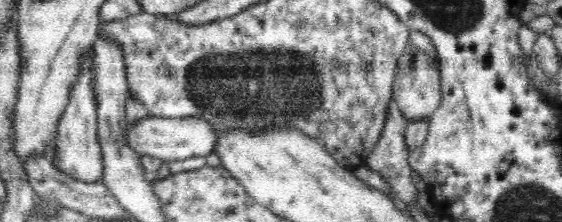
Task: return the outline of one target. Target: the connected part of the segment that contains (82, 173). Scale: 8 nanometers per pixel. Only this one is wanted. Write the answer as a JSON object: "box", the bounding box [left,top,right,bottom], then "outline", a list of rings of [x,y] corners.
{"box":[54,48,104,183],"outline":[[[92,48],[85,52],[81,72],[69,96],[69,104],[58,122],[54,137],[54,158],[57,169],[71,179],[85,183],[102,181],[104,176],[103,153],[98,139],[98,118],[96,111],[95,91],[93,86],[94,74],[92,65]]]}

